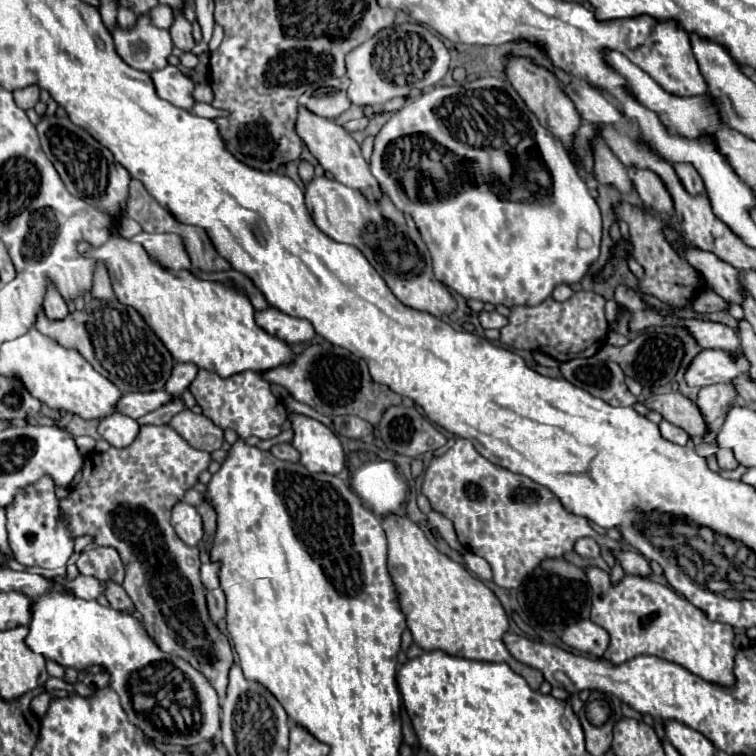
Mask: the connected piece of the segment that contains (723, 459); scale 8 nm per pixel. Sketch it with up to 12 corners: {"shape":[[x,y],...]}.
{"shape":[[718,450],[720,470],[738,468],[738,460],[730,450]]}

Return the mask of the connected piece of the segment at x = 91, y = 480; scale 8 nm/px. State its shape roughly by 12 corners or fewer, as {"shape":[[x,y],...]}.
{"shape":[[170,426],[92,452],[60,498],[120,552],[162,652],[224,698],[234,664],[170,510],[210,454]]}

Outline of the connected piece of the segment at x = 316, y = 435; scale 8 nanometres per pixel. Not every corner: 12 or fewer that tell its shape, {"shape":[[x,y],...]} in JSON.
{"shape":[[288,412],[300,462],[310,472],[338,474],[344,450],[322,422]]}

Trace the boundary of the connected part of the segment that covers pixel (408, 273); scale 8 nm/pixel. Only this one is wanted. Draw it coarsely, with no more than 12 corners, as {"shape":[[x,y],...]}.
{"shape":[[328,176],[306,184],[314,224],[356,246],[402,304],[456,310],[420,232]]}

